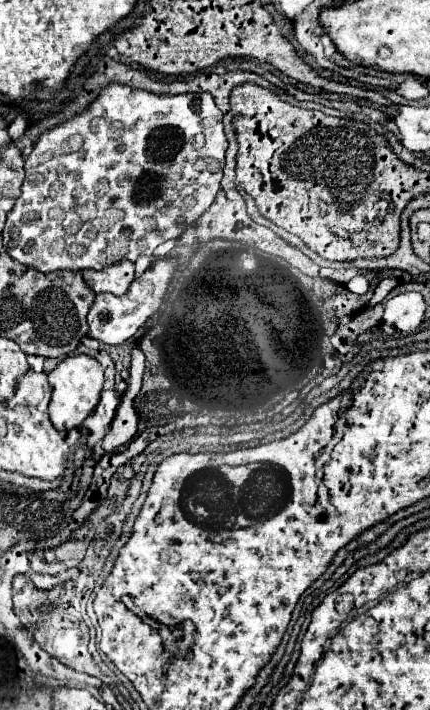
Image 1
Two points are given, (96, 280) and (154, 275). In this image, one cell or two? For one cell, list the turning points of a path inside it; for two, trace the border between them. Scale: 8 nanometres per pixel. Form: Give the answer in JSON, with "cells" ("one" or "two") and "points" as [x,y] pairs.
{"cells":"two","points":[[96,293],[111,293],[115,296],[122,296],[129,289],[129,286],[133,283],[134,278]]}

